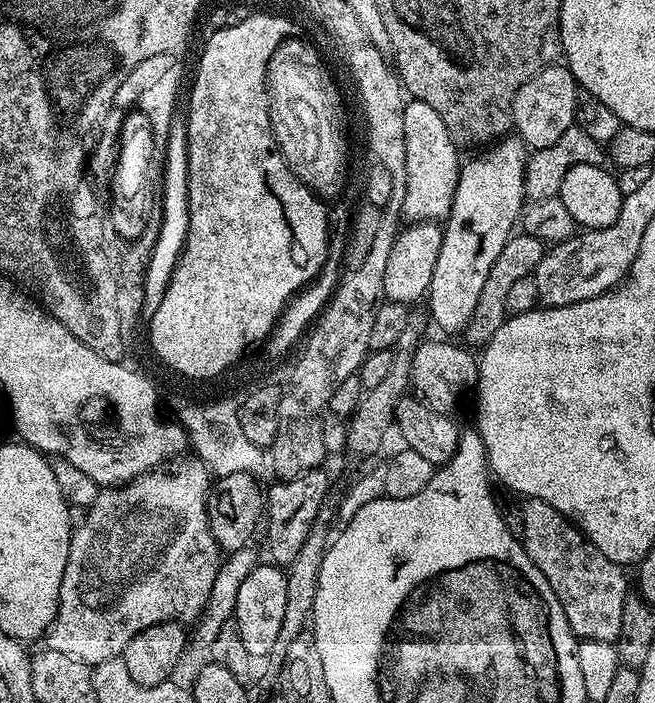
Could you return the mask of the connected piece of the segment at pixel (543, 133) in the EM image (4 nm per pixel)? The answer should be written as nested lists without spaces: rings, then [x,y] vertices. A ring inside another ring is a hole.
[[[547,64],[514,94],[512,127],[515,135],[532,150],[554,146],[554,142],[558,142],[558,138],[562,138],[562,134],[566,134],[566,130],[570,130],[577,123],[576,109],[581,95],[581,89],[567,64]]]

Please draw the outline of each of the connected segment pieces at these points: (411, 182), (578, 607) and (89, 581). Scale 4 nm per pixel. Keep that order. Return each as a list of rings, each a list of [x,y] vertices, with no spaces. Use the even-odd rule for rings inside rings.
[[[409,99],[404,105],[406,114],[406,198],[404,199],[403,219],[408,222],[440,222],[452,212],[454,190],[458,186],[458,178],[462,167],[462,159],[456,151],[458,145],[446,130],[446,122],[434,110],[434,106],[426,106],[426,102]]]
[[[525,499],[524,504],[520,508],[520,520],[524,523],[524,536],[522,535],[522,543],[526,554],[530,558],[530,562],[534,562],[534,566],[538,566],[538,570],[542,570],[542,578],[546,578],[546,582],[550,582],[550,590],[554,590],[554,594],[560,600],[562,610],[566,614],[566,622],[570,622],[570,630],[580,640],[597,640],[598,642],[615,642],[618,638],[618,629],[622,627],[622,606],[626,606],[626,598],[630,591],[628,580],[624,577],[625,569],[619,564],[610,562],[610,558],[606,558],[606,554],[602,554],[602,550],[598,550],[598,546],[594,546],[592,541],[580,531],[579,527],[568,517],[563,516],[558,510],[554,510],[554,506],[550,506],[541,500]]]
[[[198,458],[192,460],[181,459],[177,468],[169,472],[153,470],[137,476],[126,484],[108,486],[97,491],[96,500],[92,507],[83,513],[84,521],[75,525],[70,542],[70,554],[66,558],[66,570],[62,574],[60,583],[60,601],[56,611],[56,620],[51,624],[46,633],[46,647],[58,650],[58,654],[66,654],[75,658],[77,662],[86,662],[93,666],[123,657],[126,646],[134,634],[142,634],[146,626],[154,626],[158,622],[195,622],[199,620],[202,610],[206,606],[206,598],[210,598],[210,589],[214,586],[214,578],[220,569],[222,553],[216,545],[214,534],[208,528],[208,498],[210,495],[210,473],[204,463]]]

